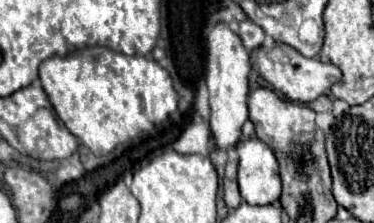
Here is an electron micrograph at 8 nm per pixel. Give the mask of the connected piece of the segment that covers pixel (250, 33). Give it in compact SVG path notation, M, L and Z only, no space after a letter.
M245 19L245 21L239 23L239 37L241 37L241 41L243 41L243 45L247 49L257 49L265 41L263 29L259 25L255 25L253 21L249 21L249 19Z

